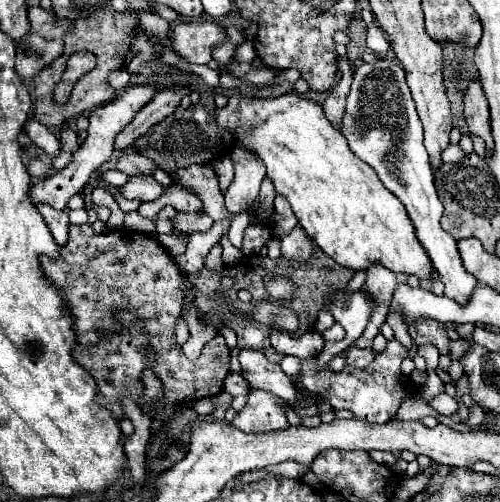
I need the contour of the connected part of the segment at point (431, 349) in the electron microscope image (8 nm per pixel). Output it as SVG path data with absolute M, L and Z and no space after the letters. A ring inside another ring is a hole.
M421 345L419 355L427 361L427 375L437 375L437 359L439 359L437 347L435 345Z

